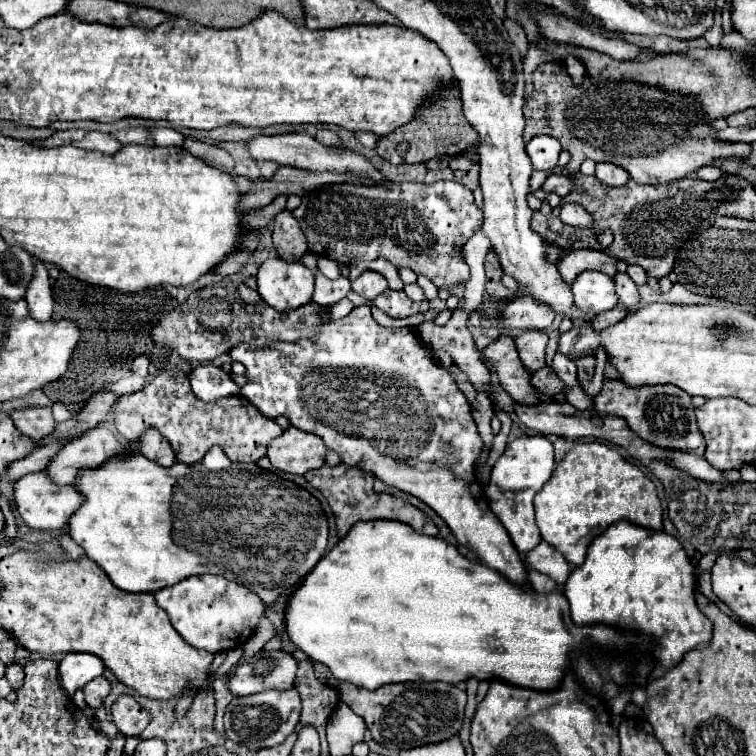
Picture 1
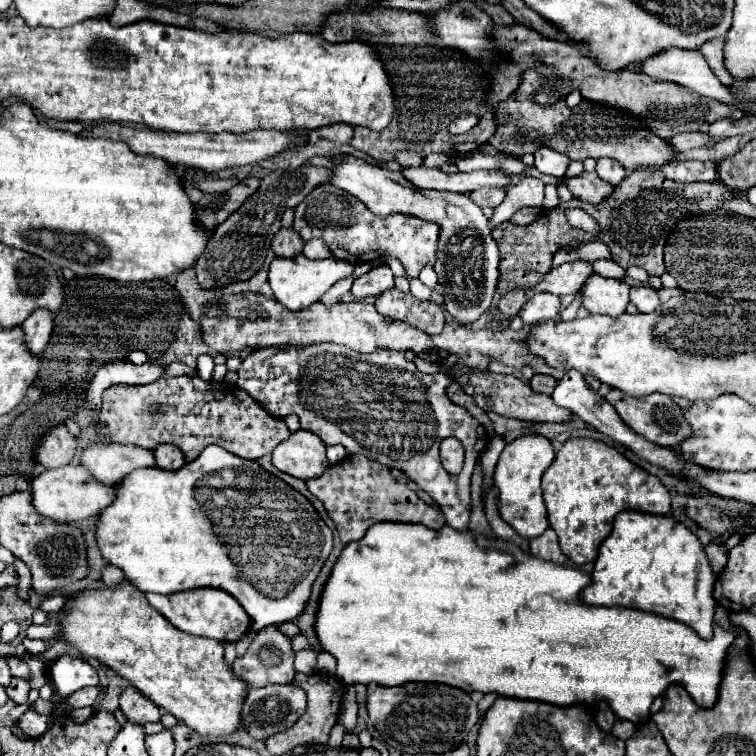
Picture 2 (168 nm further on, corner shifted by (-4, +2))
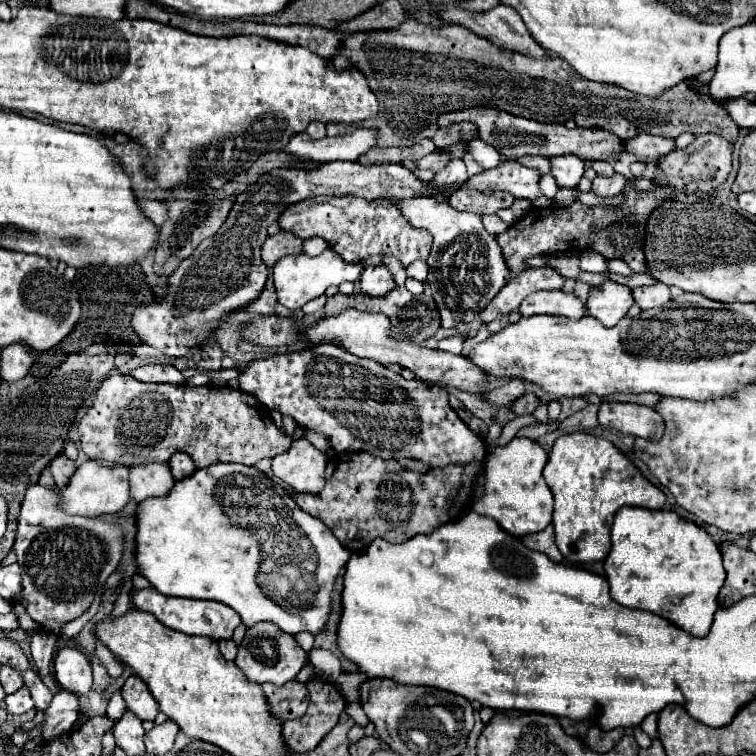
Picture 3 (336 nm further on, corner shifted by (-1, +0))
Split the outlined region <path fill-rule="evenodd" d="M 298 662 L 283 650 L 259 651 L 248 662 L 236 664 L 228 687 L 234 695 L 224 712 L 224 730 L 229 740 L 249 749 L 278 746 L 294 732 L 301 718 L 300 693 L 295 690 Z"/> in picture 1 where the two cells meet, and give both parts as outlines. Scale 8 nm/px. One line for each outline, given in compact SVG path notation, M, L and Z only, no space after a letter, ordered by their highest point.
M283 650L259 651L248 662L236 664L228 687L234 697L259 694L263 690L290 690L294 687L298 662Z
M263 690L259 694L234 697L224 712L224 730L229 740L249 749L260 750L278 746L294 732L301 718L300 693L290 690Z

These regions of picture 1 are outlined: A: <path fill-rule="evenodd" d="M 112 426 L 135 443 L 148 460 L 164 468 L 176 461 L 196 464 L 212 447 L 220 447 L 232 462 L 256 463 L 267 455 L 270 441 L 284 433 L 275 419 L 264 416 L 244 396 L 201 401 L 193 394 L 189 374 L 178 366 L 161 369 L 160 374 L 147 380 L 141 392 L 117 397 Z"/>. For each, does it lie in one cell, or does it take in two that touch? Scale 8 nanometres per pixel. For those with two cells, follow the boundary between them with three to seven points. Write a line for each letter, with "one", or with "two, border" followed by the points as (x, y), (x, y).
A: two, border (136, 444), (141, 436), (150, 427), (153, 427), (168, 442), (177, 460)

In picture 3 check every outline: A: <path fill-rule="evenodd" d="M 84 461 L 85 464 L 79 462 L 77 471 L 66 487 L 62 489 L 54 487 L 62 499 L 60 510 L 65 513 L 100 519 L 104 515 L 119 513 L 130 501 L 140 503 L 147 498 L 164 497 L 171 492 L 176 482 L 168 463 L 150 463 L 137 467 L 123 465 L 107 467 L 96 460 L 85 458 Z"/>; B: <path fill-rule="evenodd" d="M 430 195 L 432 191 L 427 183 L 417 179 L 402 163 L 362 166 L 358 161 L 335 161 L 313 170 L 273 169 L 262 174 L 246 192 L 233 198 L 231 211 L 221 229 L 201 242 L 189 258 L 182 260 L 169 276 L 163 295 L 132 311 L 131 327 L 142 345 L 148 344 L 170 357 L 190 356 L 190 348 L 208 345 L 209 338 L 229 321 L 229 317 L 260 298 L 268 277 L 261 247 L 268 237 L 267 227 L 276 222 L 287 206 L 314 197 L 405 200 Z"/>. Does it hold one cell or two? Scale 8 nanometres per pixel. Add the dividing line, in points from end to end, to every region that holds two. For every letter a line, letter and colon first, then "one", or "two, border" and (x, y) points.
A: two, border (130, 467), (129, 493), (132, 500)
B: one

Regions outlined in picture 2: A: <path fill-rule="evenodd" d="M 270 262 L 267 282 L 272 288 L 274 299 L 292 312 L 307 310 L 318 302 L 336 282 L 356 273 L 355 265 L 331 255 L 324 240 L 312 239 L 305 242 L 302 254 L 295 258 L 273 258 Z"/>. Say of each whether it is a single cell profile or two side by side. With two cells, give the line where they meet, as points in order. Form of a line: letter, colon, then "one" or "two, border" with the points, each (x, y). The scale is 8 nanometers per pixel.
A: two, border (302, 254), (310, 259), (324, 259), (330, 254)

